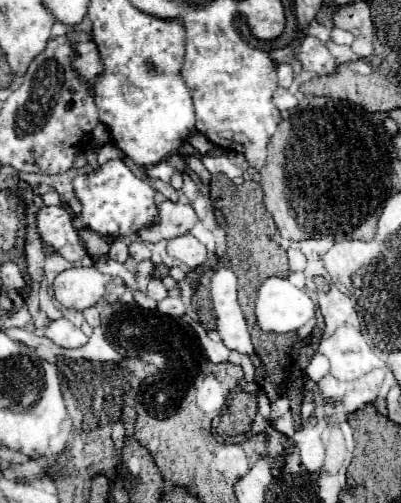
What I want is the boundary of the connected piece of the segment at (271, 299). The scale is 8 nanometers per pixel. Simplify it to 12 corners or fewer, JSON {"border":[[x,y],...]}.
{"border":[[281,277],[257,295],[263,331],[289,333],[315,317],[315,301]]}

